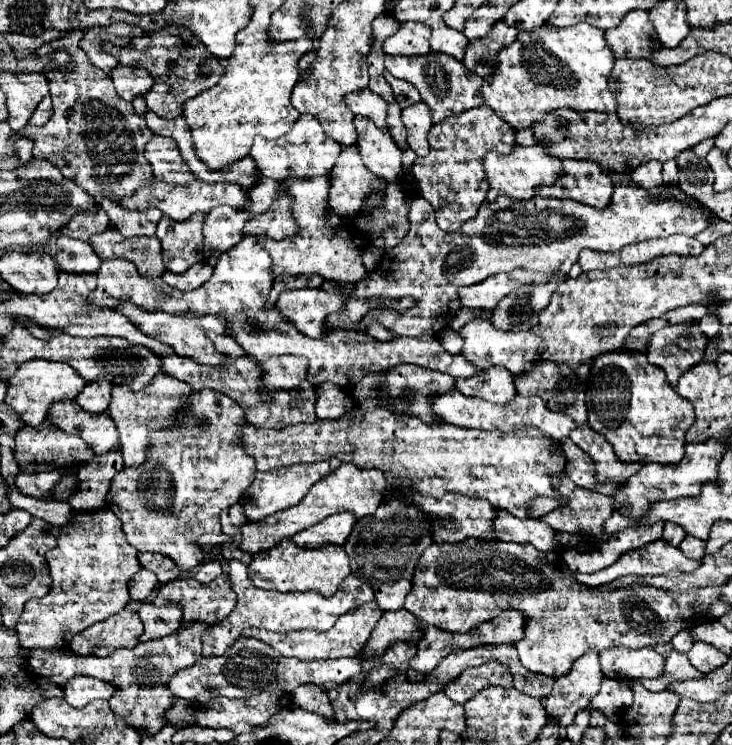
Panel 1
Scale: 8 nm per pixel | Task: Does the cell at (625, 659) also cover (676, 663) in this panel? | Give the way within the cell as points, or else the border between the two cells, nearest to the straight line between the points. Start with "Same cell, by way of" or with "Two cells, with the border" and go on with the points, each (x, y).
Two cells, with the border (621, 682), (634, 679), (640, 680), (658, 678), (662, 674), (666, 660)

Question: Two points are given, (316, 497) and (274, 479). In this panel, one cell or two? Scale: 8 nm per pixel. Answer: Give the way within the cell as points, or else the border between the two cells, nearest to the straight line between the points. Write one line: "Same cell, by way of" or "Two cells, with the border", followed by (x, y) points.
Two cells, with the border (247, 521), (260, 520), (300, 504), (305, 494), (319, 480), (336, 472), (342, 463)

